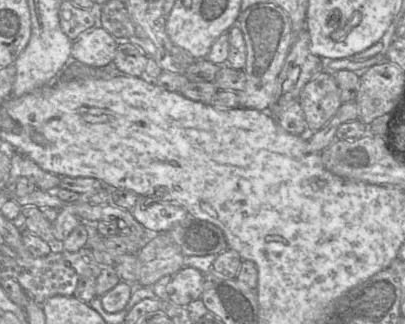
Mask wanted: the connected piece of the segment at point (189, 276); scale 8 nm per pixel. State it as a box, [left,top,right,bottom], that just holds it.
[167,267,204,306]

